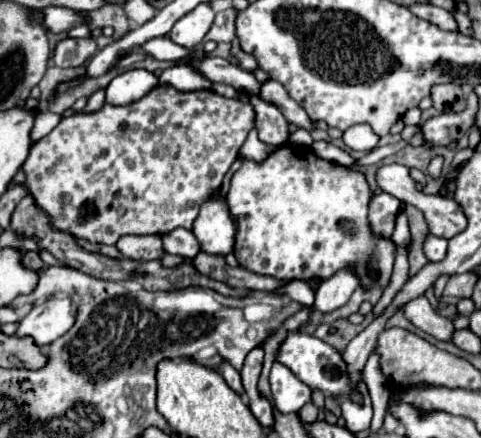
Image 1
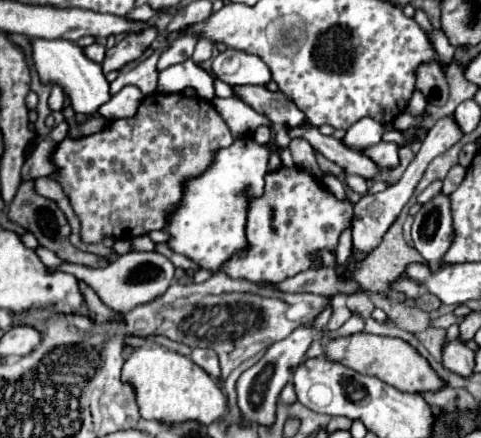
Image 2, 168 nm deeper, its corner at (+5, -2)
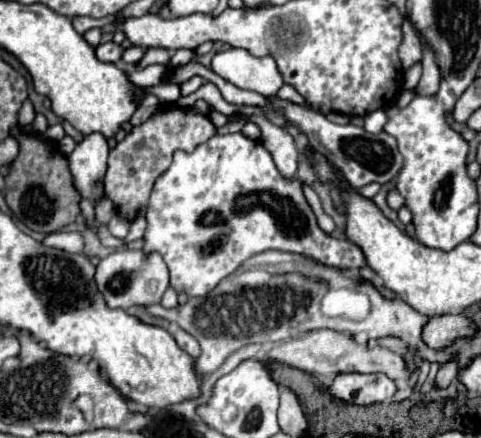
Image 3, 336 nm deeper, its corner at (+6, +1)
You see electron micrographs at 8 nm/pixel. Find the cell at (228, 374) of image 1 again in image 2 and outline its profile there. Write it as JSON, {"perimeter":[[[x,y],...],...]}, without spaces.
{"perimeter":[[[191,349],[191,355],[189,355],[201,369],[205,369],[211,377],[219,379],[219,361],[217,361],[217,355],[215,351],[211,349]]]}

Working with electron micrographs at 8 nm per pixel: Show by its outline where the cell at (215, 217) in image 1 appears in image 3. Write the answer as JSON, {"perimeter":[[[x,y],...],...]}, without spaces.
{"perimeter":[[[236,132],[236,134],[224,134],[224,136],[222,134],[212,136],[208,142],[200,144],[190,154],[188,152],[176,152],[170,168],[154,184],[154,190],[152,190],[150,202],[148,202],[148,210],[146,210],[146,222],[148,222],[146,232],[144,232],[146,244],[144,244],[142,250],[144,252],[158,252],[164,258],[164,262],[166,262],[166,266],[170,270],[170,286],[174,286],[178,292],[186,292],[188,296],[204,296],[204,294],[208,294],[222,278],[226,278],[228,274],[232,274],[244,260],[248,260],[250,256],[254,256],[258,252],[264,252],[264,250],[284,250],[284,252],[302,254],[302,256],[312,258],[312,260],[316,260],[316,262],[320,262],[324,266],[332,266],[332,268],[340,268],[340,270],[348,270],[348,272],[356,272],[356,270],[368,266],[366,258],[364,258],[364,252],[354,242],[350,242],[350,240],[338,240],[338,238],[334,238],[334,236],[330,236],[330,234],[326,234],[326,232],[320,230],[320,226],[316,222],[316,216],[314,216],[310,204],[306,202],[306,198],[302,194],[300,180],[298,178],[284,178],[278,172],[272,156],[270,156],[270,152],[260,142],[250,140],[244,134],[240,134],[240,132]]]}

